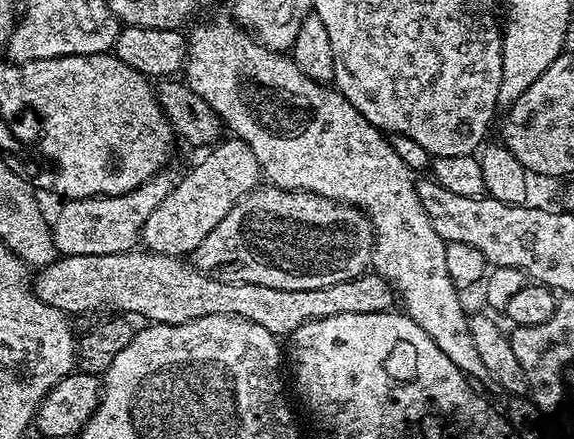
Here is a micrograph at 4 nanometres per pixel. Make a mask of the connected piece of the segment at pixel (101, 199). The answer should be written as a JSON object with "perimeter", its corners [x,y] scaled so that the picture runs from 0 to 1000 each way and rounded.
{"perimeter":[[[294,394],[265,399],[242,431],[213,444],[169,444],[164,453],[124,453],[91,501],[92,554],[106,581],[185,581],[233,569],[240,560],[246,524],[256,494],[298,440],[303,401]]]}

